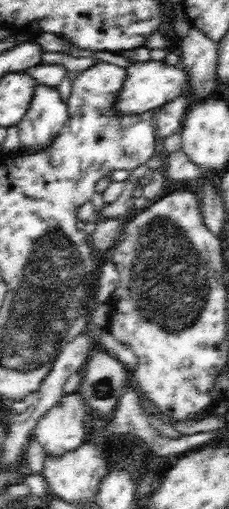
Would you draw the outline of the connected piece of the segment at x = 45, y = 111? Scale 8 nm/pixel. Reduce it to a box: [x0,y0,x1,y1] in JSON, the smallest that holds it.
[18,82,69,148]

